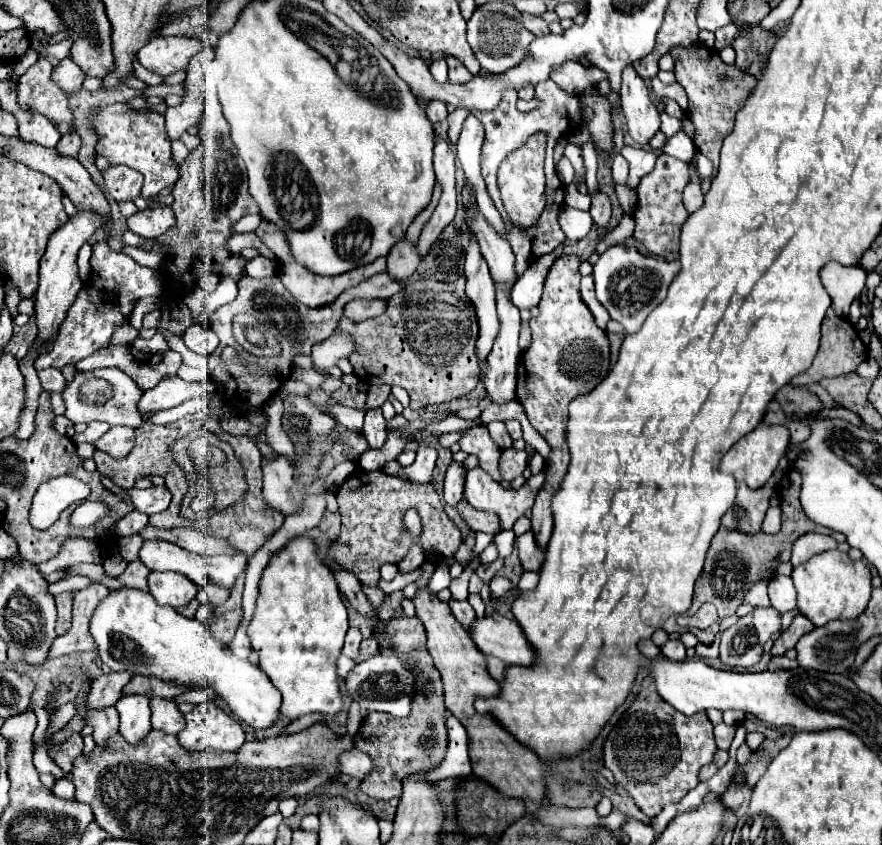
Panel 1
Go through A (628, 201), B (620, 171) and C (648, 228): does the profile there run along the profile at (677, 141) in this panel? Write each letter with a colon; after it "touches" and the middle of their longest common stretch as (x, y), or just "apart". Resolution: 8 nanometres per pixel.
A: apart
B: apart
C: touches (674, 157)

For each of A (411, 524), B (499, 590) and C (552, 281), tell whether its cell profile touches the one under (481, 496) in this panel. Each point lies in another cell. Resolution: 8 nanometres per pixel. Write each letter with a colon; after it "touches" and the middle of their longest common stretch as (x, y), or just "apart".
A: apart
B: apart
C: touches (539, 491)

